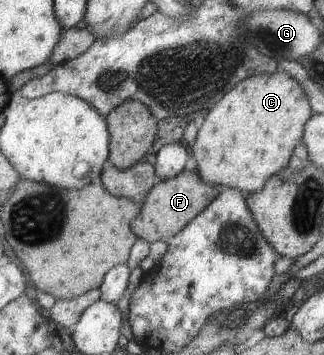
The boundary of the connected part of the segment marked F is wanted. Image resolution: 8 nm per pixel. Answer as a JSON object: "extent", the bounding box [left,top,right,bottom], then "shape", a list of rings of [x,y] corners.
{"extent":[132,170,225,244],"shape":[[[183,170],[170,180],[159,180],[155,188],[144,201],[141,215],[132,224],[132,230],[138,239],[148,242],[164,241],[169,244],[171,238],[184,230],[199,214],[202,214],[221,194],[225,188],[206,182],[199,170]]]}

